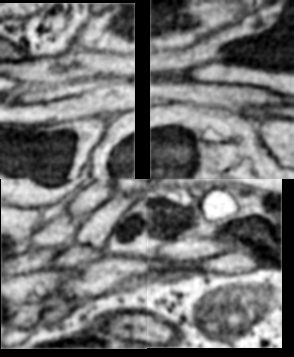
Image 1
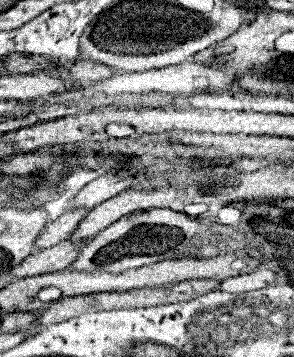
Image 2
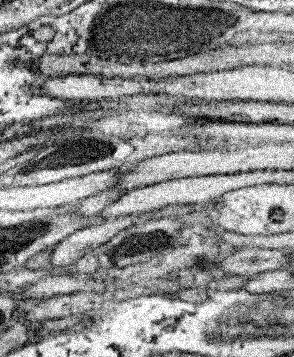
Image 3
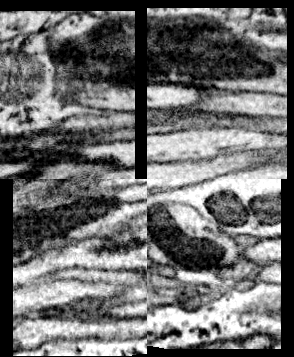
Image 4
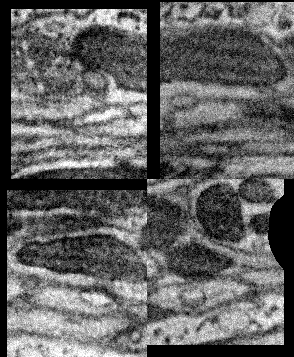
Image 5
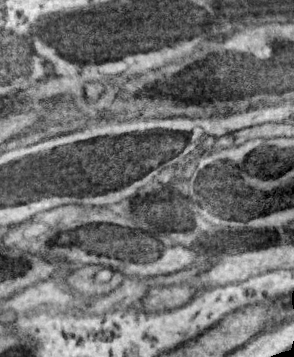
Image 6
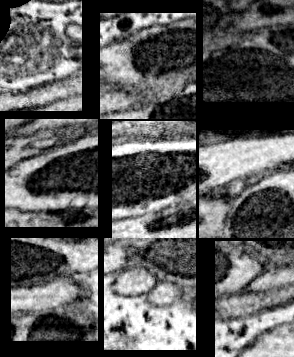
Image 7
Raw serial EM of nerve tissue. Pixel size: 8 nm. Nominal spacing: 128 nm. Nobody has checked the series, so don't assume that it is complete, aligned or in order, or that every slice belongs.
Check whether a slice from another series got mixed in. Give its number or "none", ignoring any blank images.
none

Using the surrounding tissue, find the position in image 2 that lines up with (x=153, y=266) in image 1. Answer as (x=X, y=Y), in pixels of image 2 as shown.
(x=139, y=285)

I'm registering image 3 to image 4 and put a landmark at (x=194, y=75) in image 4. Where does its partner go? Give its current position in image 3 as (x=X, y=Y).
(x=202, y=67)

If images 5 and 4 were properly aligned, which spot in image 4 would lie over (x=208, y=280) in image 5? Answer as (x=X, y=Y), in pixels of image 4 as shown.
(x=225, y=272)

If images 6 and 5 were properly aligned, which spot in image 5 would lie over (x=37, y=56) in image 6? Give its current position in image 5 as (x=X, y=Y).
(x=85, y=69)

